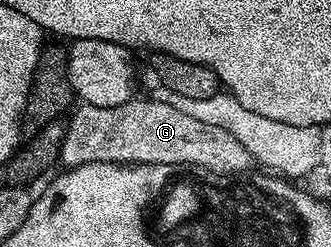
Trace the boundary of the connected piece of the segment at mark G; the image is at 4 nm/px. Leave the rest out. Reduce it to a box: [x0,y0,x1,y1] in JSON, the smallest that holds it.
[59,96,251,176]

